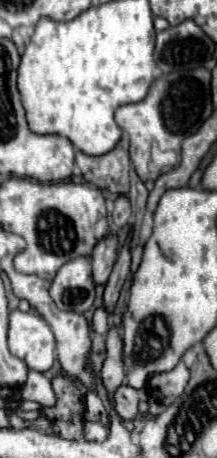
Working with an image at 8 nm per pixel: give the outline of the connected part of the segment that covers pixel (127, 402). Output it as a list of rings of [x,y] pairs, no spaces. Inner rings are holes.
[[[123,386],[115,392],[115,408],[123,420],[135,420],[139,416],[139,402],[147,400],[147,390]]]

